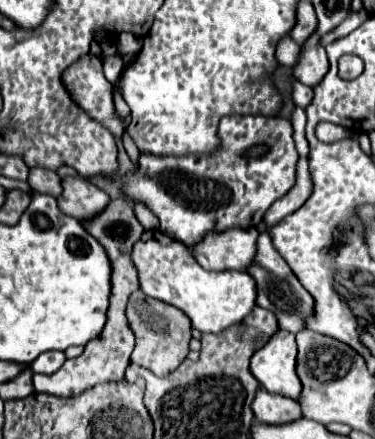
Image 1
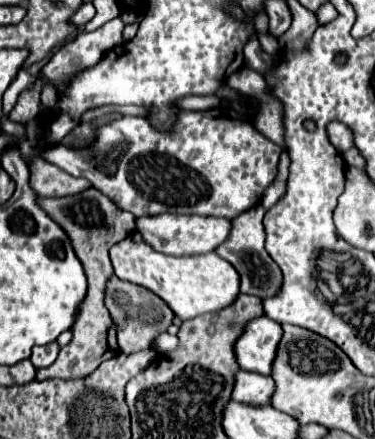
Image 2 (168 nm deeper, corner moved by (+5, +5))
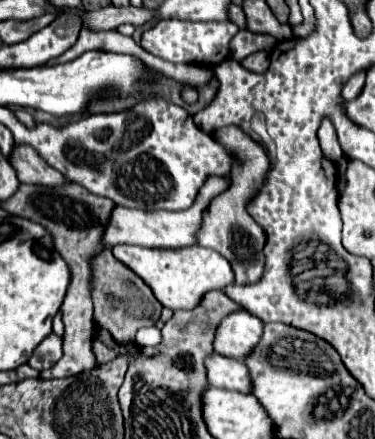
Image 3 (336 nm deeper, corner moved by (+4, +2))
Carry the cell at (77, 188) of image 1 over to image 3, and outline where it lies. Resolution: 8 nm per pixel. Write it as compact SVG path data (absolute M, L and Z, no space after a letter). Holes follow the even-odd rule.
M16 144L10 164L16 170L18 180L22 184L36 184L36 186L50 186L50 188L68 184L68 180L58 170L48 166L30 146Z

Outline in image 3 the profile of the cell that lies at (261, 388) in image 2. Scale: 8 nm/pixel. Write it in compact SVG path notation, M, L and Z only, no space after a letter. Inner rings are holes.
M212 354L210 358L206 358L206 370L208 370L210 384L216 388L234 390L242 394L252 394L254 390L246 364L238 360L232 360L220 354Z

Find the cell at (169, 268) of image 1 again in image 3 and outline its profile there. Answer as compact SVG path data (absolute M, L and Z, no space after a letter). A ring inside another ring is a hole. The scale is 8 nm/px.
M118 244L112 248L112 254L134 274L138 274L152 288L162 306L170 310L194 310L206 292L224 290L226 286L234 284L234 272L228 260L202 246L192 246L188 250L150 250L142 246Z

